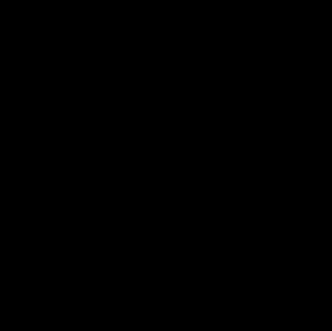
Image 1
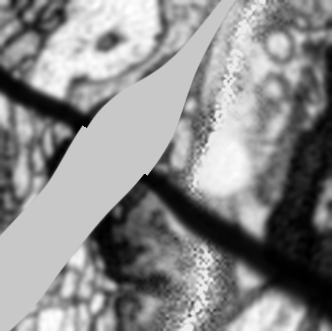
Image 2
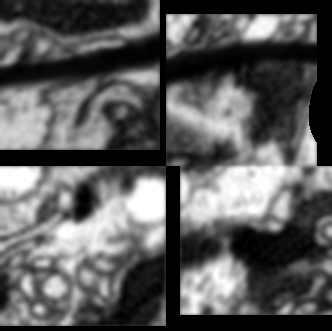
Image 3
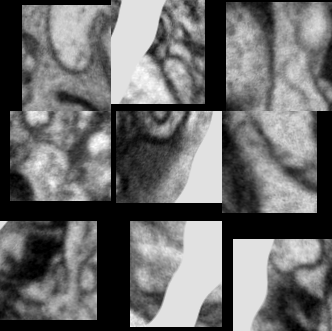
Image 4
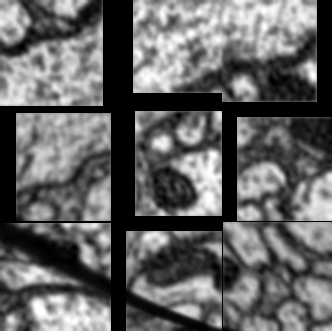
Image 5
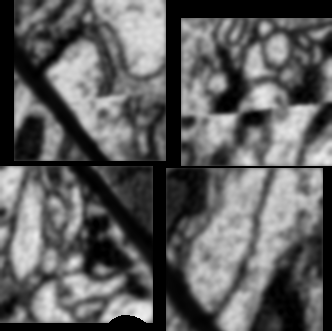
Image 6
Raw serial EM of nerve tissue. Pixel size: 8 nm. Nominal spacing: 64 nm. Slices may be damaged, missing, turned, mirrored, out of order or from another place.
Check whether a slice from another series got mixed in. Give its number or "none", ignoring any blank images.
5

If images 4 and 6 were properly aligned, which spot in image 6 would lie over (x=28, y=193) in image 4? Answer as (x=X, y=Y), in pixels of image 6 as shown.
(x=304, y=137)

